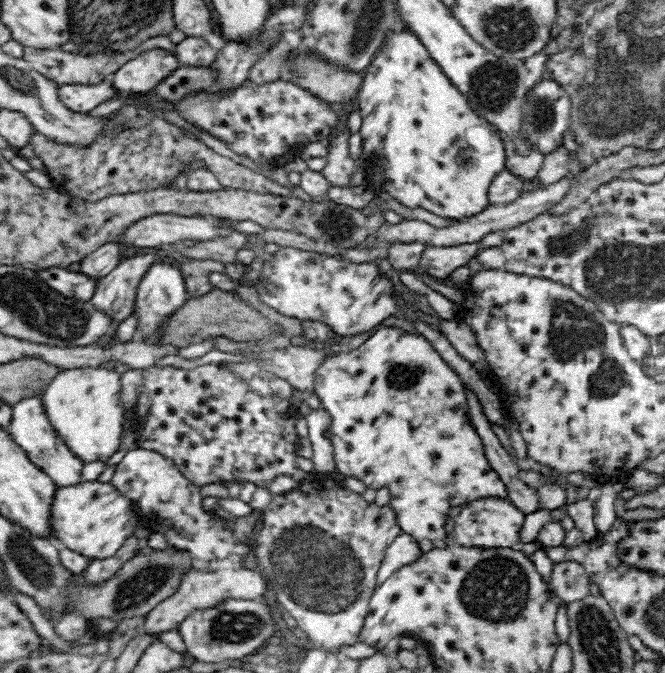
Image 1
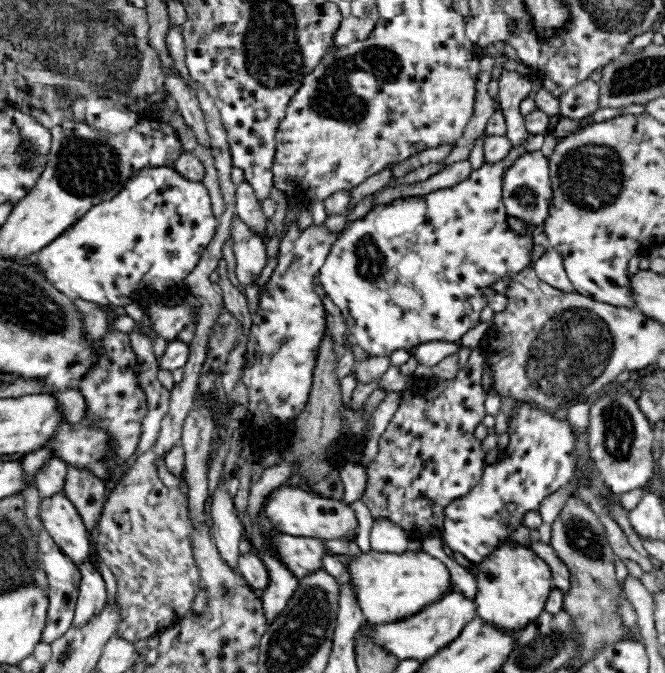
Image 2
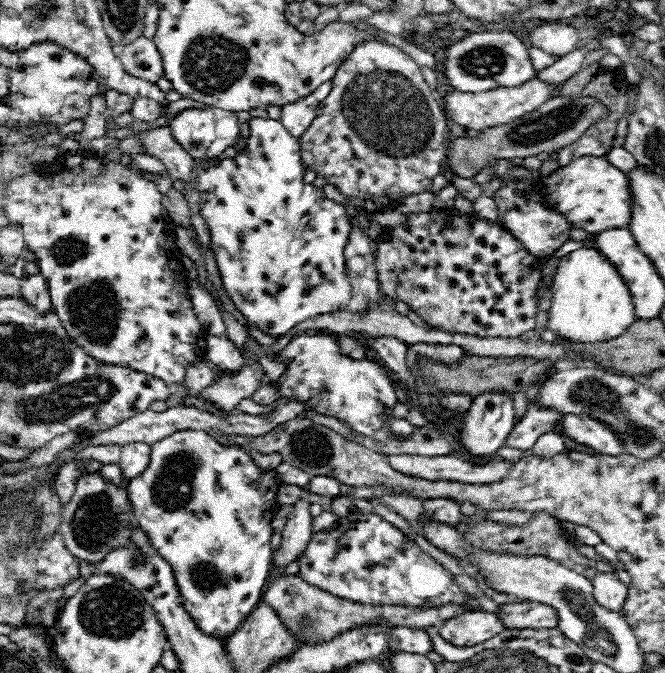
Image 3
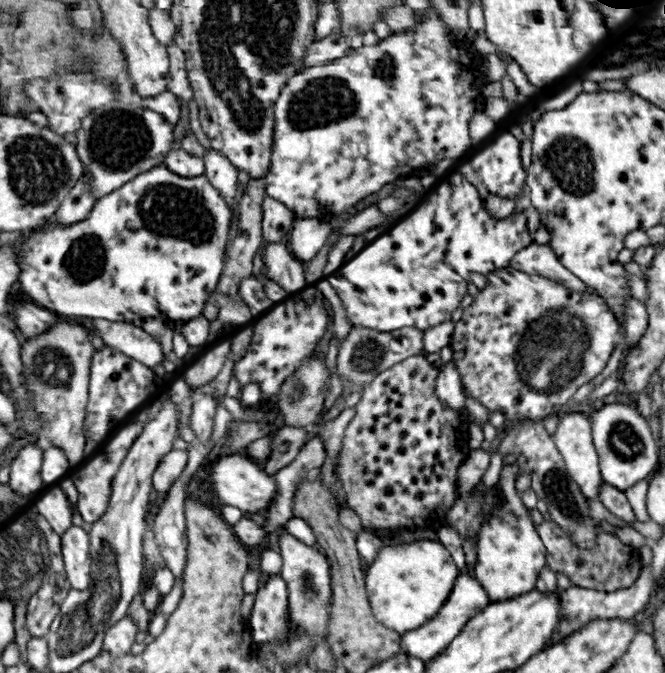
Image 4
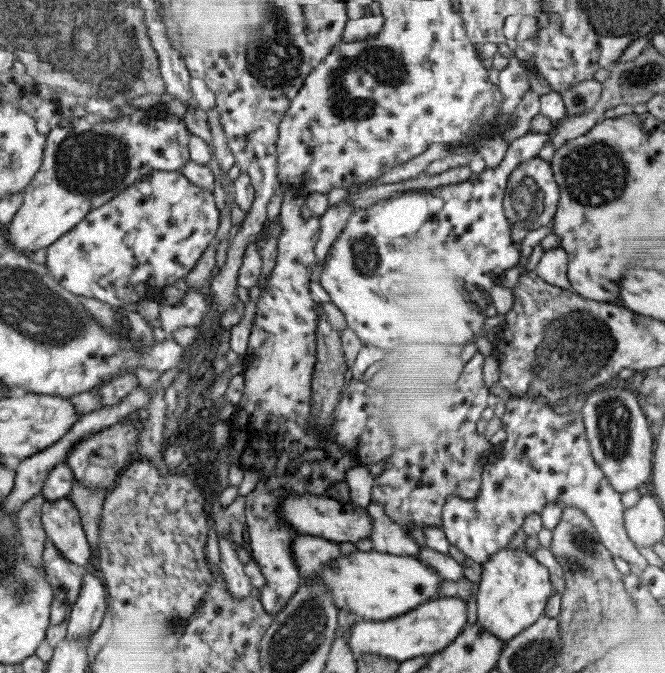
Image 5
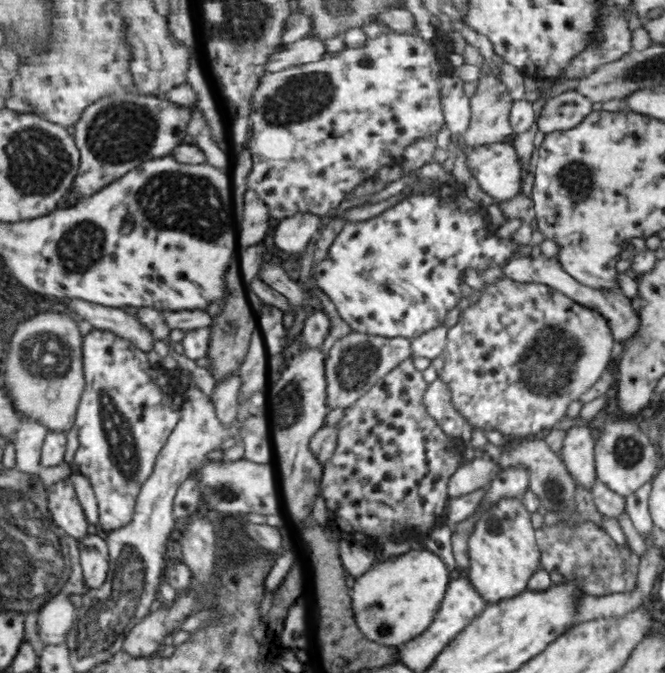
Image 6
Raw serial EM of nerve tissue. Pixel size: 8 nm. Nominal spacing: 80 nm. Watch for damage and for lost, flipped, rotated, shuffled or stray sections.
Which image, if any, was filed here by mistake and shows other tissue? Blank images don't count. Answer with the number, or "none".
none

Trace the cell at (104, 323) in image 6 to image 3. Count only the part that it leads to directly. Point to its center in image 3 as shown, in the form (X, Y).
(297, 535)

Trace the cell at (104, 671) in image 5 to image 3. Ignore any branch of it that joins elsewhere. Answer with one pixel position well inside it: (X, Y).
(612, 594)

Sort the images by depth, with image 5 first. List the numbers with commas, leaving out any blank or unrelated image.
5, 2, 1, 3, 4, 6

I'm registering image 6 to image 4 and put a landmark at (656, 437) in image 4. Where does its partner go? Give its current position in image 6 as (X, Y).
(658, 445)

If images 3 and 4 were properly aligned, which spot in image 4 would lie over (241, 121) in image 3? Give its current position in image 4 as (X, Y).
(523, 202)

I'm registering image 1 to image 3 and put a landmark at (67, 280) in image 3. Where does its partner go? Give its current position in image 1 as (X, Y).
(603, 349)

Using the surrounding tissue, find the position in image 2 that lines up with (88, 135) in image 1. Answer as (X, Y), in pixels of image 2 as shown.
(128, 579)

